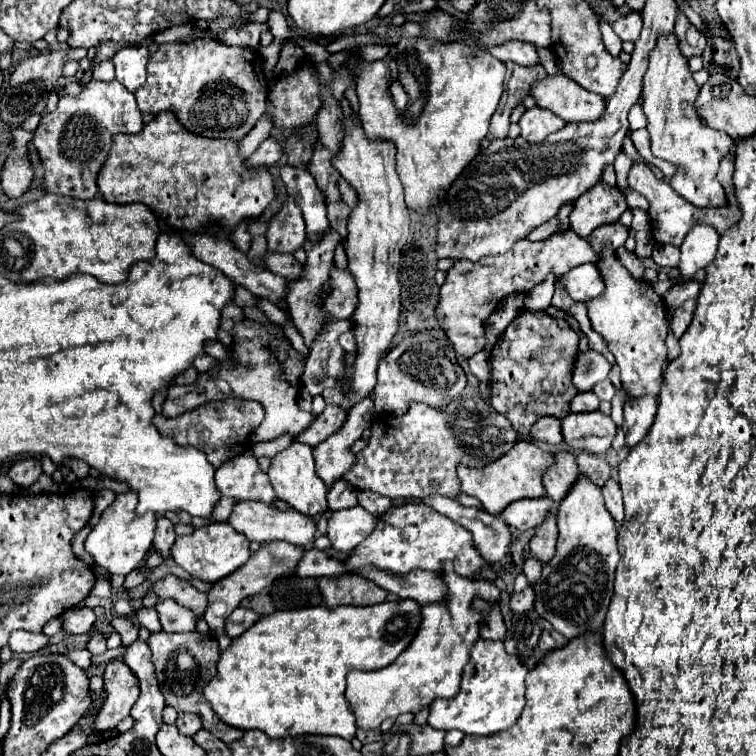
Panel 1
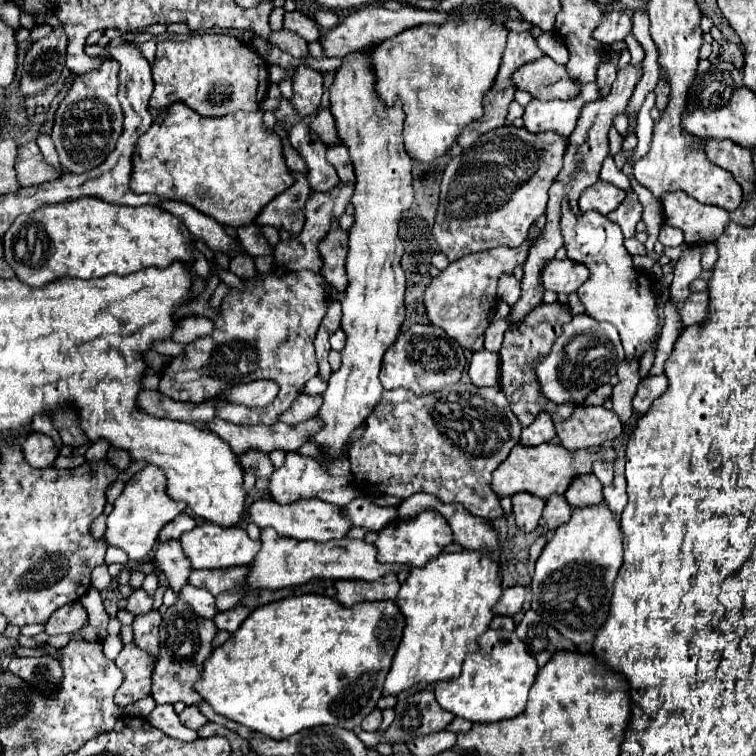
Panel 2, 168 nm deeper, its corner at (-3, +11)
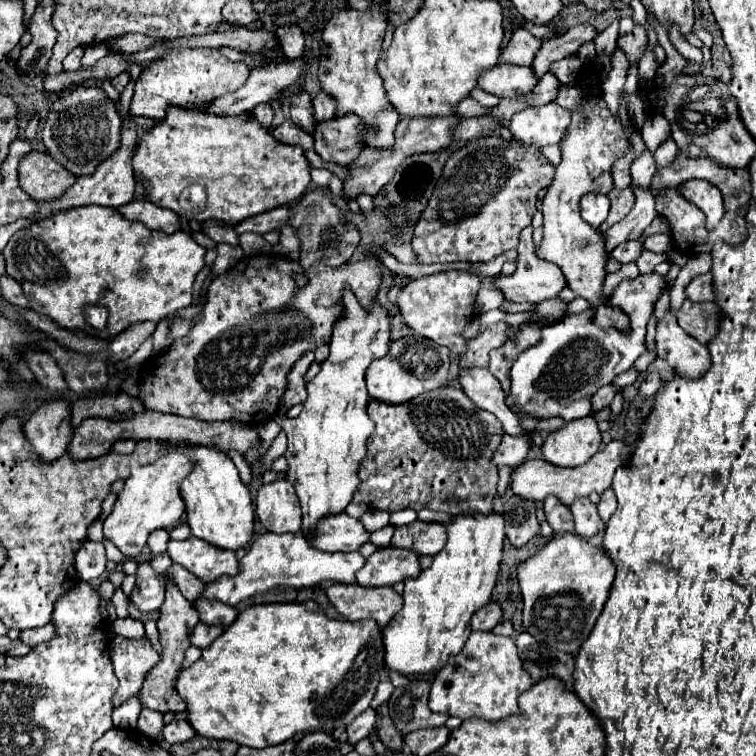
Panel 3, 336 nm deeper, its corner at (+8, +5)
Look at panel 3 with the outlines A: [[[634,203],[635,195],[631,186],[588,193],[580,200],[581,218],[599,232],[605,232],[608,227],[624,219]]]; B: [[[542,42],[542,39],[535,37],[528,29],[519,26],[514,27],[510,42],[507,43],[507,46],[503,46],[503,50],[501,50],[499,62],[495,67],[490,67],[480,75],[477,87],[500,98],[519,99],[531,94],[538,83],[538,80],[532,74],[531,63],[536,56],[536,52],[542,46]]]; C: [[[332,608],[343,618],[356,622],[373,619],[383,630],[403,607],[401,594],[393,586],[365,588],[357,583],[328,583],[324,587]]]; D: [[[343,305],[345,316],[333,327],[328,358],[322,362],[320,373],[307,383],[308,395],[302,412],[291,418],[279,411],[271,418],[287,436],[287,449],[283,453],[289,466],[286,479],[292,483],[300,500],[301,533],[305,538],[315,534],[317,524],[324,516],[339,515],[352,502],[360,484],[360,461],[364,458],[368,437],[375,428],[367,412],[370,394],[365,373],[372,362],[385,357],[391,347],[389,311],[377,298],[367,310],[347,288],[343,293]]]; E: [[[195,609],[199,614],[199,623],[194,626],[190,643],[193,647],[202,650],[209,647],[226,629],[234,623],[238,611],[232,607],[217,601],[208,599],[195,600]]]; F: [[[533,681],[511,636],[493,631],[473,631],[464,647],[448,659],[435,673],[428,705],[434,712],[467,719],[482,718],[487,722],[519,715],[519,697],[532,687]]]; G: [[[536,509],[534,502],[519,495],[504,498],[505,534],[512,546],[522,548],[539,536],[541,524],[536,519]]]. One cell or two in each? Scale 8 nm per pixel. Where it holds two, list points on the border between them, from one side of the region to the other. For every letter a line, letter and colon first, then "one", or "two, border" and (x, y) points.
A: two, border (606, 192), (610, 206), (607, 217), (599, 225), (599, 229)
B: two, border (499, 62), (515, 64), (530, 66)
C: one
D: one
E: two, border (199, 622), (218, 625), (223, 629)
F: one
G: one

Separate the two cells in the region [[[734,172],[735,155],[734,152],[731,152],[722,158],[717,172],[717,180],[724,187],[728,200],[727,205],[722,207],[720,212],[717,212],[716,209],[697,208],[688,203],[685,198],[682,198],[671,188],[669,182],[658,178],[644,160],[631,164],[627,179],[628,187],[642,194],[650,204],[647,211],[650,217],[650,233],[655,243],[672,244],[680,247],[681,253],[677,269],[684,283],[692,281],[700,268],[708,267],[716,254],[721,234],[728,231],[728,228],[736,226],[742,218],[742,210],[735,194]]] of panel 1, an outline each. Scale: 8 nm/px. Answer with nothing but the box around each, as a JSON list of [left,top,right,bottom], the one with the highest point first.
[[628,152,742,246],[677,224,720,283]]

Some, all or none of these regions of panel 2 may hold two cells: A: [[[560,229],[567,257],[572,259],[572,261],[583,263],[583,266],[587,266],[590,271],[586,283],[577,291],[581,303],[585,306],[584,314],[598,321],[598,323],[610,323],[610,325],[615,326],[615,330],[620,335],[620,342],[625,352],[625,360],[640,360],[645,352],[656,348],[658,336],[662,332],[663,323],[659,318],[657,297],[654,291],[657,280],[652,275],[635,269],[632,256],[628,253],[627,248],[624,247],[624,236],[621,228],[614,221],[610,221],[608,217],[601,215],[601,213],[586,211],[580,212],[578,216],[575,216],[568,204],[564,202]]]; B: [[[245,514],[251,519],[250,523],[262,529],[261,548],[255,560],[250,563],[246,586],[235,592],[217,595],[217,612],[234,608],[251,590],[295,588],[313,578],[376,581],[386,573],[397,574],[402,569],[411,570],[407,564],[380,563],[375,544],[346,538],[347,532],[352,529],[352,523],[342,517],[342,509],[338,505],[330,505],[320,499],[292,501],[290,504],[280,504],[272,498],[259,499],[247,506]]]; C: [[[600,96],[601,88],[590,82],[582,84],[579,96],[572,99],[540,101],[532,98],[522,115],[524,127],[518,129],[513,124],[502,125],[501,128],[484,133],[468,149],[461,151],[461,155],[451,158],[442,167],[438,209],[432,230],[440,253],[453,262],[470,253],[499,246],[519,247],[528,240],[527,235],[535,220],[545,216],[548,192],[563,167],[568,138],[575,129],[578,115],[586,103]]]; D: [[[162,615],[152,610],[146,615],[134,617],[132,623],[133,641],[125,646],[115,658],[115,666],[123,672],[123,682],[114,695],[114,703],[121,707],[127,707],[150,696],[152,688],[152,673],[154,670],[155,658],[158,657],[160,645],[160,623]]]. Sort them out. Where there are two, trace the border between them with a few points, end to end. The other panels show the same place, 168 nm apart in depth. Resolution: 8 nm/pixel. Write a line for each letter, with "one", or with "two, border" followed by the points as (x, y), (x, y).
A: one
B: two, border (262, 529), (271, 527), (284, 536), (316, 541), (345, 538)
C: two, border (524, 127), (531, 132), (554, 131), (567, 138)
D: two, border (132, 642), (143, 649), (154, 659)

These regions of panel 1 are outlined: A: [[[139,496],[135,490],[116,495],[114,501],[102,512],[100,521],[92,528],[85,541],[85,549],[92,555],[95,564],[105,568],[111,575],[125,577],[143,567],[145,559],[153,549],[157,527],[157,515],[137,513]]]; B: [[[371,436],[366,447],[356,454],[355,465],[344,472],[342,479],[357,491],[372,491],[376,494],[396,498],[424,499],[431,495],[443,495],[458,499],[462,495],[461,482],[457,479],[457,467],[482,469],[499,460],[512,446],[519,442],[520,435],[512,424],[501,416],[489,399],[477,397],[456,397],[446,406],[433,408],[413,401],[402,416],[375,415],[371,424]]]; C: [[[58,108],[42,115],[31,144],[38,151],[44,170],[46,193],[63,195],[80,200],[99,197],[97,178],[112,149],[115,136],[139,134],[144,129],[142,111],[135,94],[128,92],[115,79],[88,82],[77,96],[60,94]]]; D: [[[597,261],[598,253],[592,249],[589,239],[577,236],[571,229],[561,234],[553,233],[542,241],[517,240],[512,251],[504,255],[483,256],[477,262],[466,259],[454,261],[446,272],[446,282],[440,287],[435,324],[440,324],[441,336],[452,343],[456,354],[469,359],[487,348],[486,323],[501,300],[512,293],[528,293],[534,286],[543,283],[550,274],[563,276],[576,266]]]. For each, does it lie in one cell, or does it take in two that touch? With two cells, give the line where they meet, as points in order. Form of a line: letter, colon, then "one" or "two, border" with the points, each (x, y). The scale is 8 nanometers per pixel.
A: one
B: one
C: one
D: one

